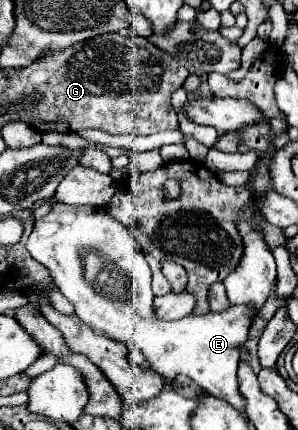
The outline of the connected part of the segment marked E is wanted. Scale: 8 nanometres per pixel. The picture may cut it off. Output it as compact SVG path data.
M53 201L53 209L35 221L33 233L29 235L27 249L35 261L45 265L51 273L53 283L59 291L75 305L77 317L81 317L93 331L101 335L109 335L111 339L123 341L125 345L133 345L139 349L149 361L151 369L159 373L165 381L175 375L191 377L201 389L211 393L213 397L225 399L237 411L247 411L247 399L243 399L237 381L237 365L239 365L239 347L245 343L249 327L251 327L251 307L235 307L231 305L223 313L207 313L207 315L189 315L179 321L161 321L153 317L153 291L151 291L151 269L143 257L143 251L131 231L109 217L107 211L95 205L67 205L61 201Z

